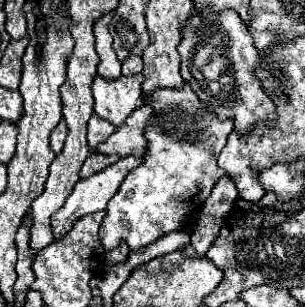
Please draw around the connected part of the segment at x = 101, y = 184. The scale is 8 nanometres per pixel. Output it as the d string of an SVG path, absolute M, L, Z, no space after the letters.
M125 157L125 159L119 159L115 165L103 169L87 179L81 179L75 185L73 193L67 197L65 205L53 217L55 239L57 239L57 235L63 235L65 231L69 231L71 223L75 223L79 217L83 217L87 213L103 211L107 201L117 193L119 185L127 177L127 173L141 163L143 163L141 157Z

